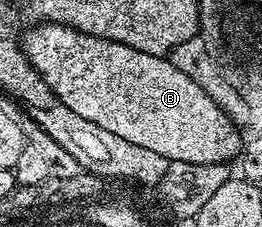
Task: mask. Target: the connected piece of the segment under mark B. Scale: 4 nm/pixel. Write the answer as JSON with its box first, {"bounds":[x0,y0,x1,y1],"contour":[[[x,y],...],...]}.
{"bounds":[23,23,243,163],"contour":[[[39,23],[25,35],[23,39],[23,50],[29,59],[29,64],[41,75],[43,81],[47,81],[47,85],[57,95],[58,103],[62,103],[67,109],[71,109],[71,113],[79,113],[79,117],[91,121],[95,125],[99,125],[99,129],[108,129],[110,133],[115,133],[115,137],[123,137],[123,141],[131,141],[131,145],[143,145],[143,149],[151,149],[151,153],[159,153],[159,157],[163,157],[169,161],[187,161],[188,163],[229,163],[238,155],[243,147],[243,139],[237,136],[238,128],[235,126],[234,120],[230,117],[222,107],[209,96],[200,85],[196,84],[192,77],[187,73],[183,73],[176,68],[175,63],[170,63],[168,58],[160,55],[152,55],[151,53],[143,53],[139,49],[131,49],[127,45],[119,45],[110,39],[101,38],[100,34],[89,35],[86,31],[76,31],[75,28],[63,23]]]}

